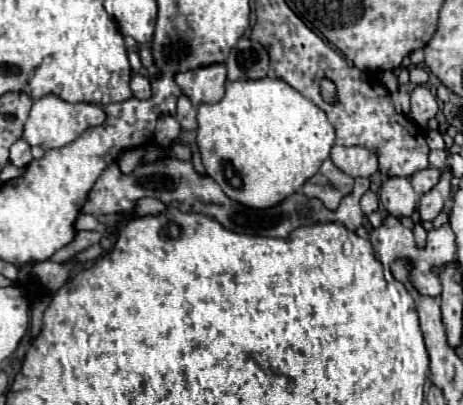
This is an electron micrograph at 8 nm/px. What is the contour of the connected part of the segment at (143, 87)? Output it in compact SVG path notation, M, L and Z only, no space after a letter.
M133 75L131 91L133 91L133 97L137 97L137 99L149 99L151 97L151 85L143 75Z

